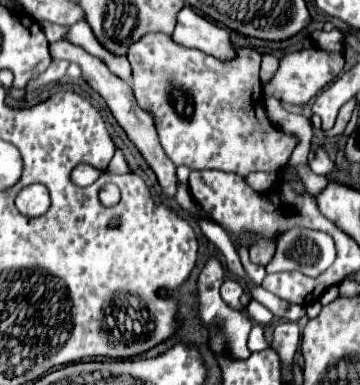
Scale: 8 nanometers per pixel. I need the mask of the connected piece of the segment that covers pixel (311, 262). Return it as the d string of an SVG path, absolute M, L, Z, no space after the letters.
M291 228L277 240L277 252L265 266L267 272L297 270L305 276L319 276L335 262L335 244L329 234L309 228Z

